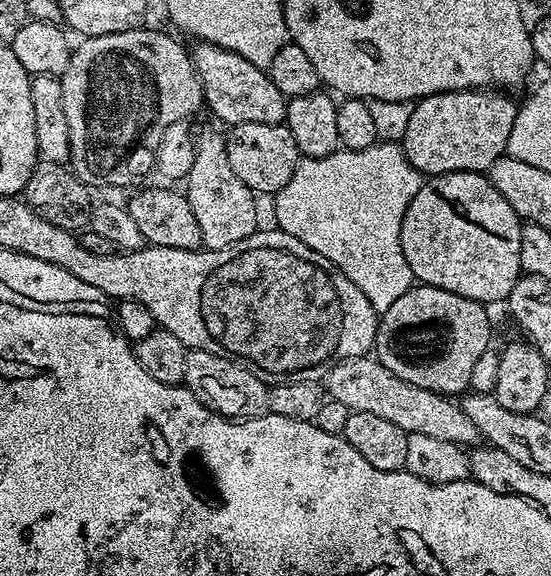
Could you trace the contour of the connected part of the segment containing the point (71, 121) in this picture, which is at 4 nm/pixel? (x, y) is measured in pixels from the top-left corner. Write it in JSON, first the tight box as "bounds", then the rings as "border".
{"bounds":[61,25,204,187],"border":[[[140,25],[134,31],[92,35],[74,48],[63,74],[61,101],[69,133],[69,167],[84,181],[96,179],[111,187],[127,187],[155,171],[155,150],[173,121],[190,120],[198,107],[204,106],[201,81],[197,77],[188,48],[182,47],[163,31],[146,31]]]}

